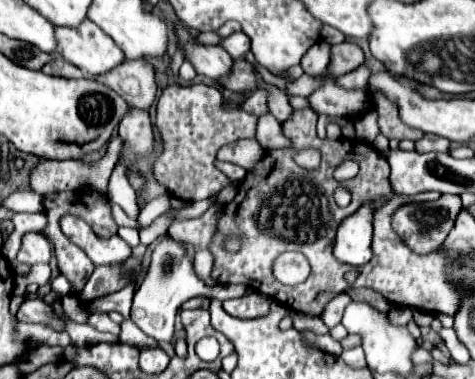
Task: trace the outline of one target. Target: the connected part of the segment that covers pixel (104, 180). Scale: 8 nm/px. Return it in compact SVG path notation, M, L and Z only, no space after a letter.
M115 137L107 145L107 155L101 161L97 161L97 163L81 163L81 161L75 161L75 159L62 161L47 160L31 170L30 185L36 193L75 191L80 187L85 189L85 185L89 185L89 187L101 191L103 195L107 195L109 175L111 175L115 163L119 159L119 151L121 151L121 141L119 141L119 137Z

